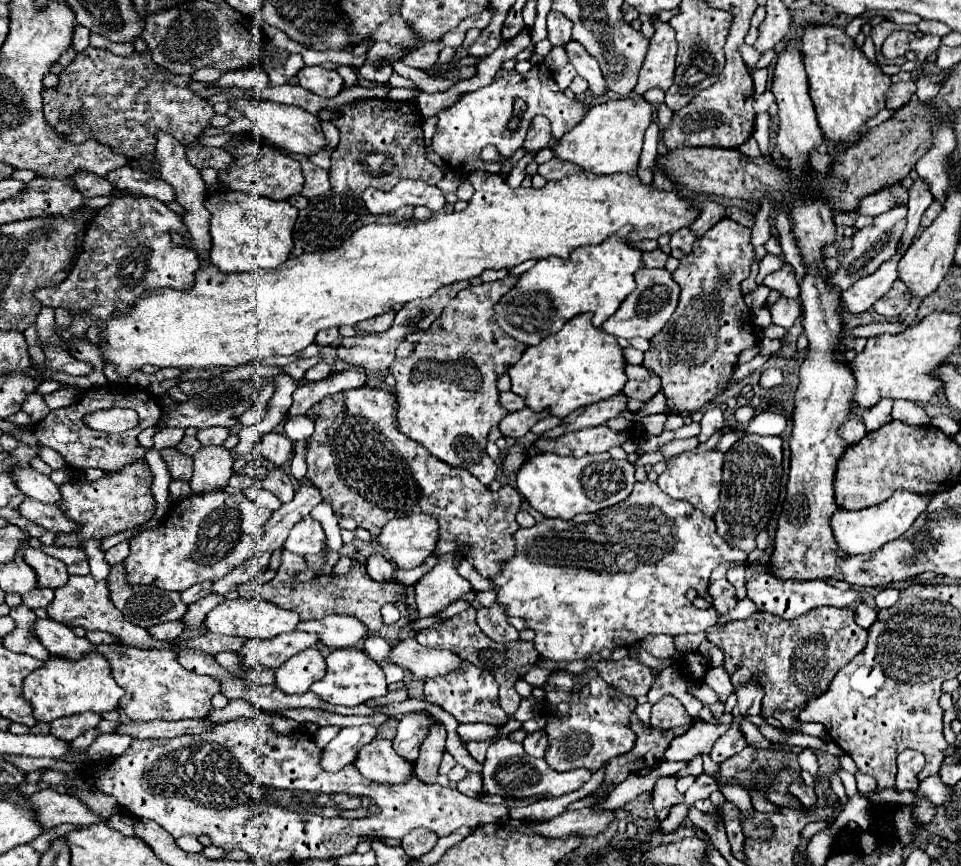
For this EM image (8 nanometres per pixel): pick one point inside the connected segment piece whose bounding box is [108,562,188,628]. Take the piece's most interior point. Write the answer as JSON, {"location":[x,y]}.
{"location":[144,606]}

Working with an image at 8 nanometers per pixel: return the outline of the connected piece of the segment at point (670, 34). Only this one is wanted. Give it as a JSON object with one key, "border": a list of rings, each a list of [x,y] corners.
{"border":[[[656,14],[652,16],[654,36],[650,38],[650,48],[646,60],[640,70],[638,84],[634,88],[636,94],[644,94],[646,90],[660,86],[668,90],[674,76],[674,58],[676,58],[676,32],[668,22],[662,22]]]}

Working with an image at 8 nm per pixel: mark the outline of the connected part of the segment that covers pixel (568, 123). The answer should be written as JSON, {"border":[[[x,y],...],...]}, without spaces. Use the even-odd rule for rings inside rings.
{"border":[[[536,64],[528,74],[518,74],[514,70],[506,72],[500,70],[492,84],[478,88],[474,92],[462,94],[456,104],[450,108],[444,108],[438,116],[436,134],[432,138],[432,150],[458,174],[468,174],[472,170],[486,170],[486,172],[498,172],[498,162],[484,162],[480,158],[480,152],[484,146],[492,144],[496,146],[500,156],[512,156],[522,144],[526,130],[536,114],[544,114],[552,122],[552,136],[560,140],[566,132],[570,132],[584,116],[582,104],[576,100],[568,100],[564,92],[554,82],[552,70],[548,70],[544,64]],[[514,98],[522,98],[528,104],[528,110],[522,116],[522,122],[516,130],[510,130],[510,118],[512,118],[512,102]]]}

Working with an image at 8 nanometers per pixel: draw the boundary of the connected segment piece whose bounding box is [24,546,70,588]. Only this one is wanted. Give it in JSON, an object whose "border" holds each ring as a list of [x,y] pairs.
{"border":[[[32,546],[24,550],[24,560],[36,570],[42,588],[60,588],[60,586],[68,584],[70,574],[68,574],[68,568],[64,562],[60,562]]]}

